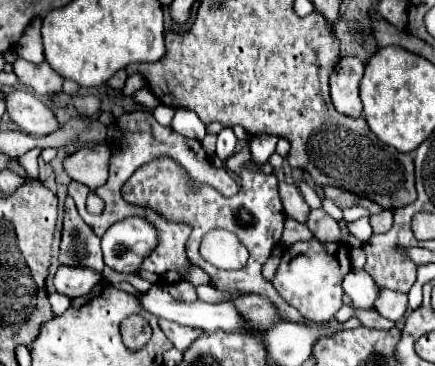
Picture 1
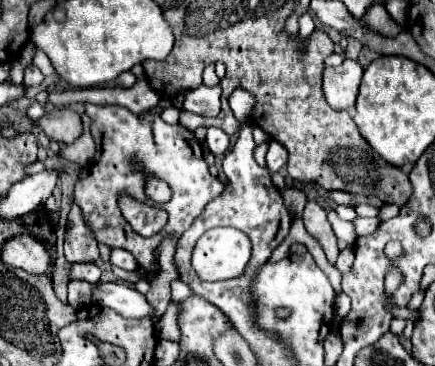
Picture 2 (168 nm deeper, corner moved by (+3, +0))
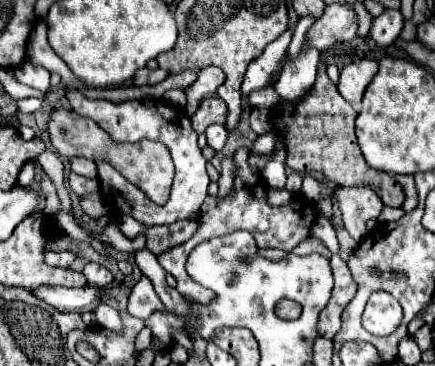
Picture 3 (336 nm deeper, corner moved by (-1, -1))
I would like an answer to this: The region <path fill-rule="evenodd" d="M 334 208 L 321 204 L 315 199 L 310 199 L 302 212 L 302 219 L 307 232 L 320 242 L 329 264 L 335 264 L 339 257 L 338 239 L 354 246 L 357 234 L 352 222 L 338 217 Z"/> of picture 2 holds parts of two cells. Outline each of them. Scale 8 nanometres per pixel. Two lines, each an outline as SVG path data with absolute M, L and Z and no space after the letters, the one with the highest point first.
M315 199L308 200L302 212L302 219L307 232L320 242L329 264L334 265L340 250L337 247L338 238L327 219L325 207L325 204L321 204Z
M326 205L325 208L325 212L327 212L328 217L327 219L332 225L336 238L345 241L349 246L353 247L355 242L357 242L356 239L358 236L355 233L355 227L352 222L347 222L347 220L343 221L341 218L339 218L337 212L335 212L334 208L331 208L331 206Z

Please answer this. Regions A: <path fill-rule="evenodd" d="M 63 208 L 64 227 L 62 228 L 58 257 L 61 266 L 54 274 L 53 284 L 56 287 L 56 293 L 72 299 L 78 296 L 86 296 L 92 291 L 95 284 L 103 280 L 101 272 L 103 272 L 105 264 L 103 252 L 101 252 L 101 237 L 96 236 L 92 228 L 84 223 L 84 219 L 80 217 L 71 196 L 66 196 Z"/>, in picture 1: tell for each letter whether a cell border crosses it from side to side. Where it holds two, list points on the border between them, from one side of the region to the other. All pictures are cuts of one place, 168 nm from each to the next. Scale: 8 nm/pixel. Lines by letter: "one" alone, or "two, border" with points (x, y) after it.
A: two, border (61, 265), (72, 264), (90, 267), (100, 273)

